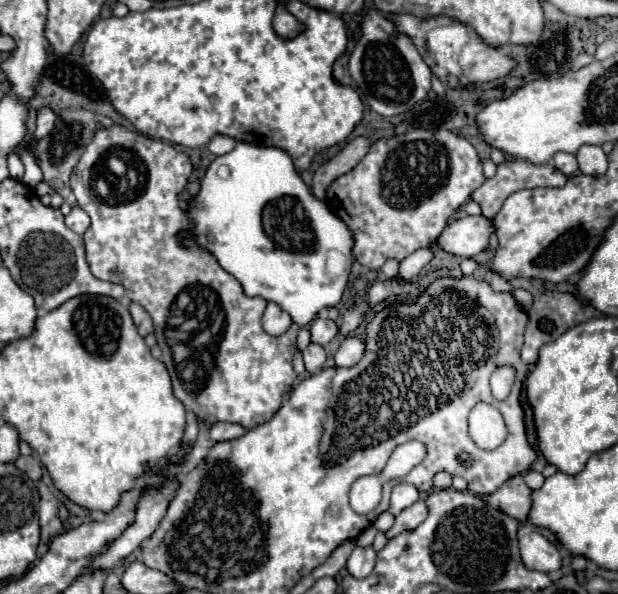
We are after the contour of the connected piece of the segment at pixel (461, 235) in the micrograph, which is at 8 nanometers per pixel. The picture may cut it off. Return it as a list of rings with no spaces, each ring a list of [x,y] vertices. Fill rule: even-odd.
[[[482,214],[466,216],[466,218],[450,222],[448,228],[444,228],[444,232],[440,234],[438,244],[450,254],[472,258],[472,256],[482,254],[488,248],[490,236],[494,232],[496,232],[494,220]]]

